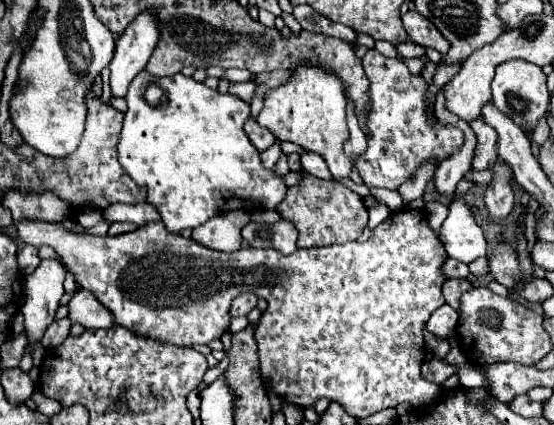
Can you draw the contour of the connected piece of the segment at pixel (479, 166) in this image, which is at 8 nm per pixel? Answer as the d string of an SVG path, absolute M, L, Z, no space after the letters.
M483 116L475 118L475 122L471 122L471 128L477 134L477 148L475 148L475 158L473 158L471 166L475 170L487 170L489 166L493 166L499 160L495 130L491 130L491 126L487 126L483 122Z

